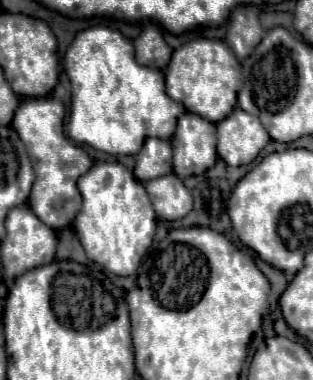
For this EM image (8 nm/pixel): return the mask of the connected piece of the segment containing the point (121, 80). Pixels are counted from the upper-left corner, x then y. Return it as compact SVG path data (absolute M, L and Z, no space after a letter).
M94 26L78 32L68 46L64 56L64 68L70 78L71 106L66 124L70 140L78 144L88 144L94 150L108 154L138 154L144 140L150 136L170 140L180 116L180 104L174 102L166 93L165 77L162 71L142 66L134 58L134 46L118 30L106 26Z

